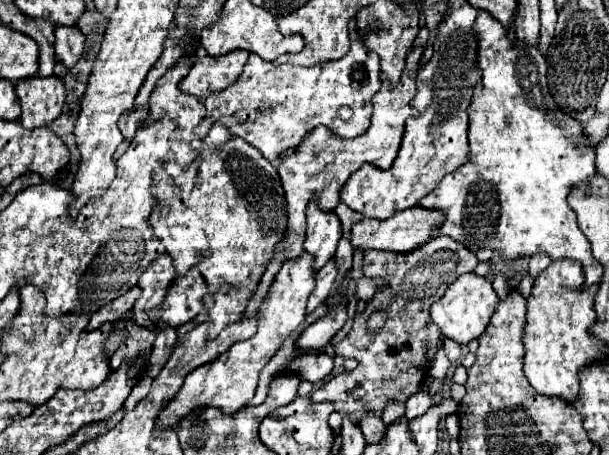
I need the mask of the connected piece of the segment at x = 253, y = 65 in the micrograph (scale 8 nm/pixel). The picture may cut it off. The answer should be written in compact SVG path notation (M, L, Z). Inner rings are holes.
M352 18L348 26L350 26L352 48L340 60L328 60L314 66L294 66L294 64L276 66L272 62L262 60L256 54L250 54L240 78L232 86L220 92L212 92L204 100L206 116L196 126L194 134L198 138L204 138L214 122L238 110L250 110L250 112L260 110L262 116L256 118L256 122L252 122L252 126L246 128L248 132L242 138L252 146L256 146L270 162L274 162L280 152L298 146L300 140L308 132L312 132L312 128L316 128L318 124L328 126L340 138L360 136L370 122L372 112L370 100L380 90L382 84L380 60L378 56L368 56L368 50L360 44L356 34L356 18ZM344 108L350 110L350 116L342 114Z

